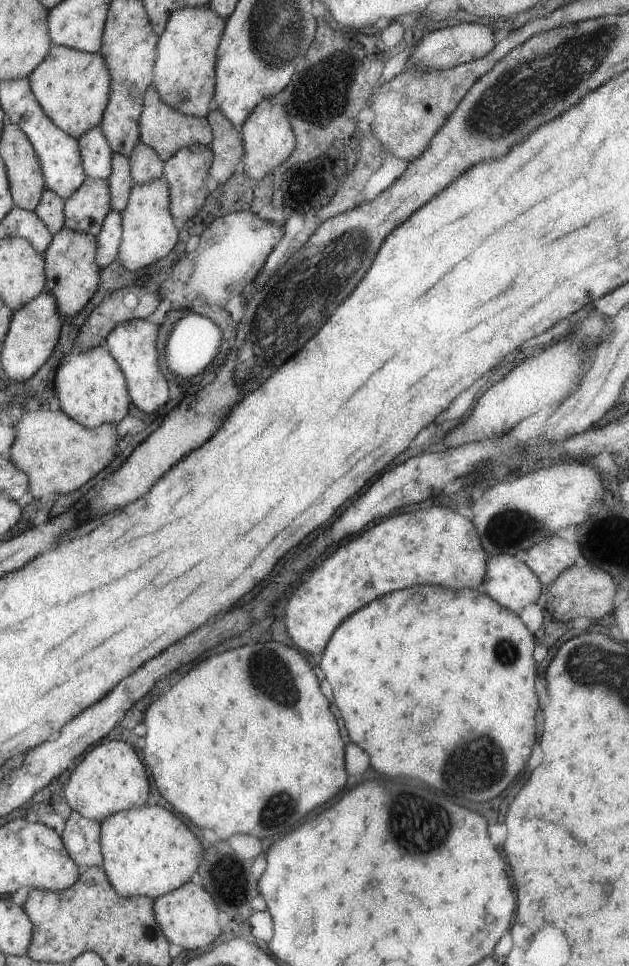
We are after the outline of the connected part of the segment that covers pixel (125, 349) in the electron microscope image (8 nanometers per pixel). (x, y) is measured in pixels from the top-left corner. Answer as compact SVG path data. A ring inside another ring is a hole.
M132 319L117 324L103 343L124 373L131 402L140 410L153 414L161 412L171 404L170 383L158 369L158 352L156 351L158 328L158 325L148 322L146 319Z

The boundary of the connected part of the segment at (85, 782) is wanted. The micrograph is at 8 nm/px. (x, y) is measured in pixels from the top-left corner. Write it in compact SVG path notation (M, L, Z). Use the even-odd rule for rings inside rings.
M109 741L98 744L94 750L90 750L84 756L84 760L76 766L70 775L68 785L63 790L66 790L66 800L73 811L78 811L87 819L101 822L101 820L116 814L118 811L146 805L148 796L150 796L150 780L144 764L140 762L138 752L131 744L125 741Z

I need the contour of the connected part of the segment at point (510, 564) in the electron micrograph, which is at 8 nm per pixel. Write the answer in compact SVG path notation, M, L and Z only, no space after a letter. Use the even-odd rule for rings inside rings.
M507 554L488 559L483 583L488 596L516 614L522 614L544 591L540 579L528 568L524 558Z

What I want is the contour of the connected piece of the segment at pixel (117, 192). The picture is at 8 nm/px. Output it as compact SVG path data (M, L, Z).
M113 153L112 174L108 178L111 192L111 208L123 212L129 201L132 187L135 185L131 177L131 166L128 155Z

